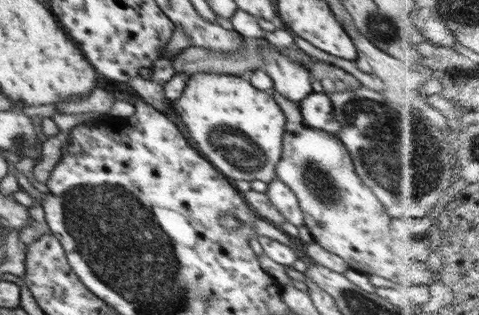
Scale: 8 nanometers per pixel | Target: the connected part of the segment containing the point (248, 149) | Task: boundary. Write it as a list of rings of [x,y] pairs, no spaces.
[[[219,72],[192,74],[183,96],[172,106],[200,152],[229,180],[269,184],[277,178],[276,164],[283,152],[286,118],[273,96],[253,87],[248,76]]]

